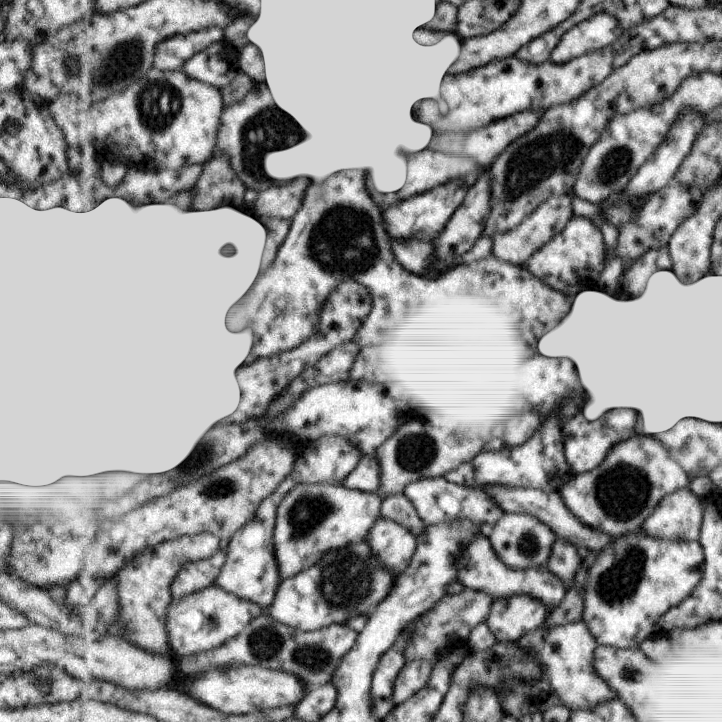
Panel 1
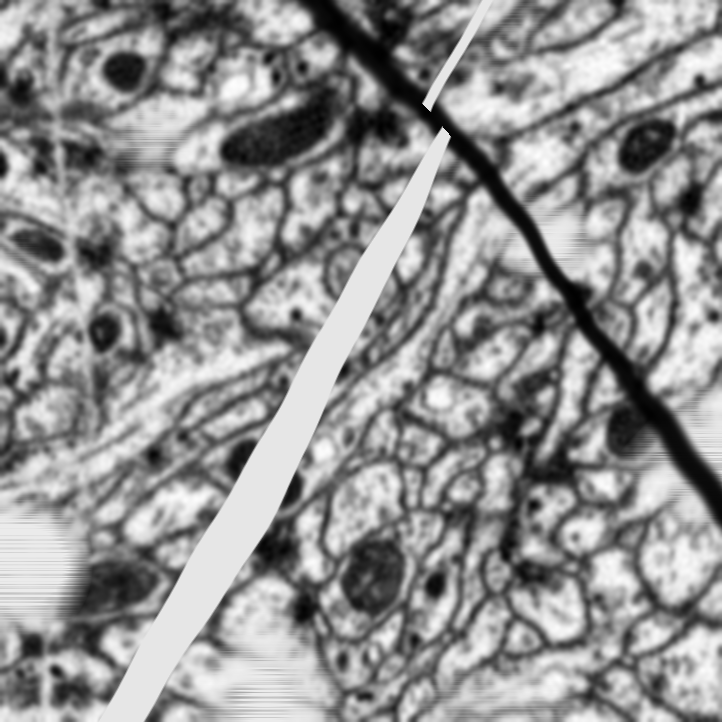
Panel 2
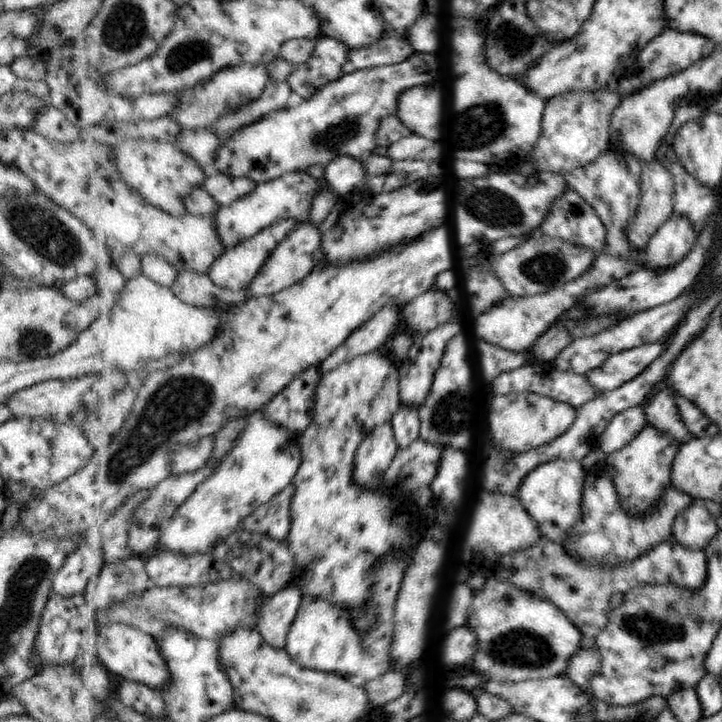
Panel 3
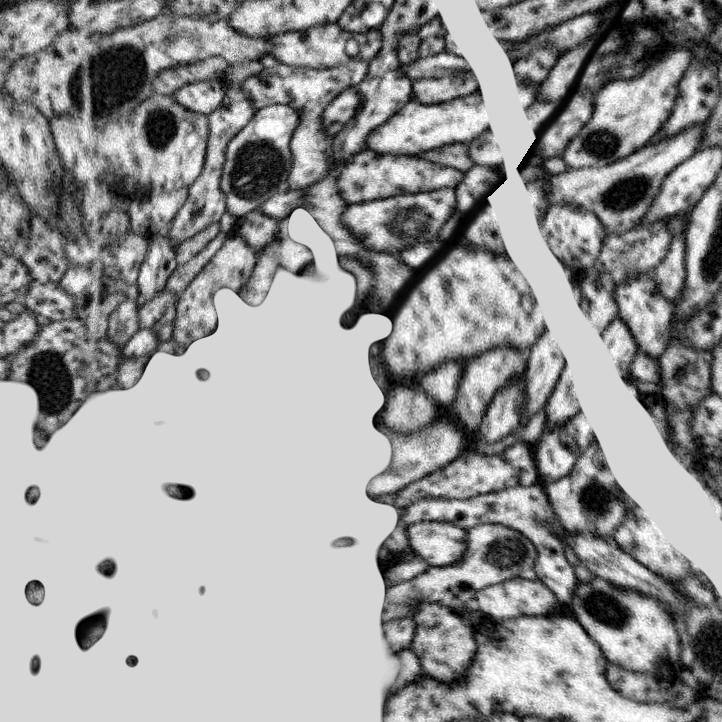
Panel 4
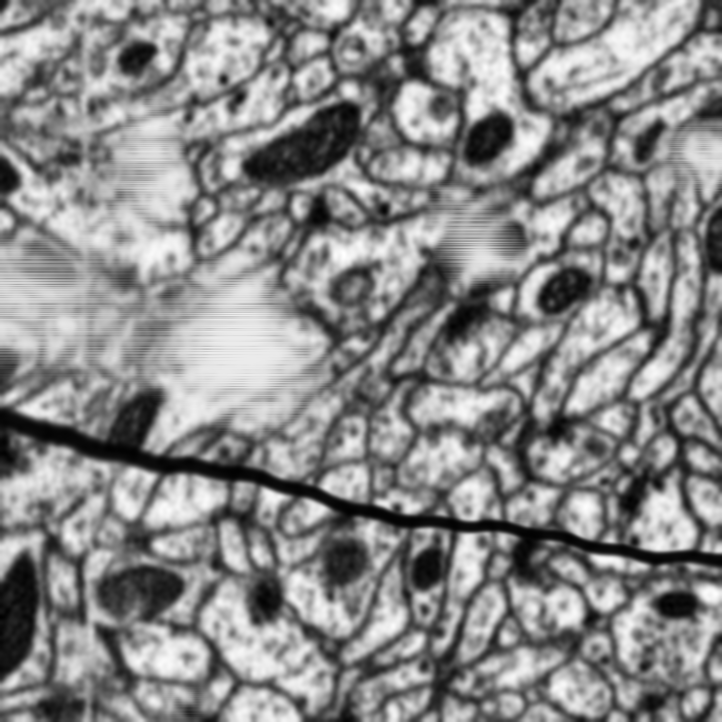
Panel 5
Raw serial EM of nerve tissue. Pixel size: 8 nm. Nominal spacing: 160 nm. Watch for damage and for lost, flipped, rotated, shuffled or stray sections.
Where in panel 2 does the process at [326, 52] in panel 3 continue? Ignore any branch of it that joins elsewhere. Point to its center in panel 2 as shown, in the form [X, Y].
[323, 52]

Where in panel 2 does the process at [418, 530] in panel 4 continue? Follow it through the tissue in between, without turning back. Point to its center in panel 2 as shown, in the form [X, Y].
[552, 602]

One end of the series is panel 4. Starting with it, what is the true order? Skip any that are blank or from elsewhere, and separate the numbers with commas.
4, 1, 2, 5, 3

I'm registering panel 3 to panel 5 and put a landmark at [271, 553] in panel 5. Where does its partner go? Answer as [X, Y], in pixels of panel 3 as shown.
[279, 589]

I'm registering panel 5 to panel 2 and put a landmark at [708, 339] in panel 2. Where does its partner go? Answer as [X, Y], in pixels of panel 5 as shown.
[703, 332]

